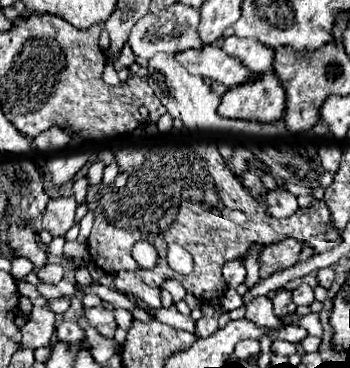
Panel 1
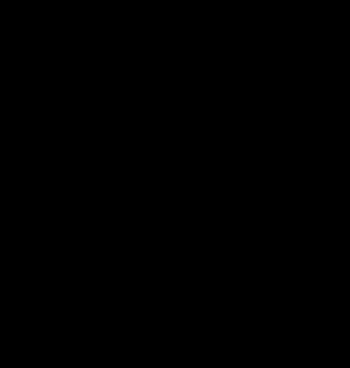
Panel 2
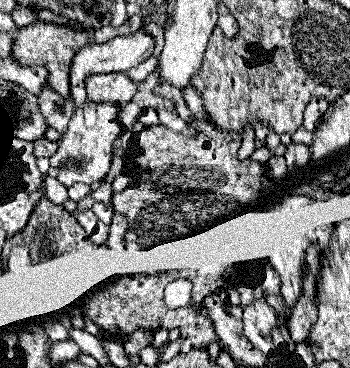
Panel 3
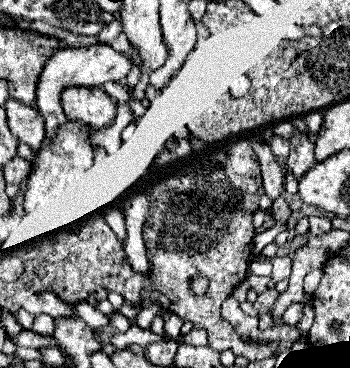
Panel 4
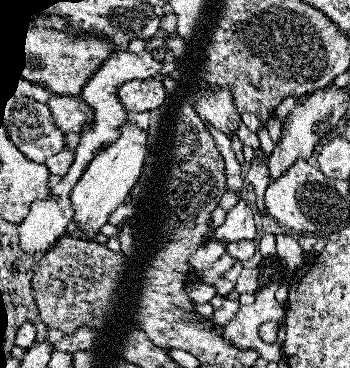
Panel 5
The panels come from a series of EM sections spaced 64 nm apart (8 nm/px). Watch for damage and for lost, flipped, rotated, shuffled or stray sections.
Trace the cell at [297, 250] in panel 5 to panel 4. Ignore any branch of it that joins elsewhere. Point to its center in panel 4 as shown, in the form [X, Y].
[319, 226]

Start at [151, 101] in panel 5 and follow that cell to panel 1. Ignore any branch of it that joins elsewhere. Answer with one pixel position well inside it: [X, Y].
[260, 101]

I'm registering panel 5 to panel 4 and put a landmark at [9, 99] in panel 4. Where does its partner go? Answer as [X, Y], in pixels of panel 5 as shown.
[56, 98]

